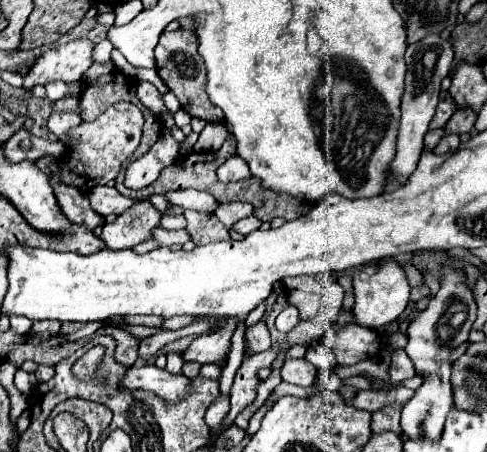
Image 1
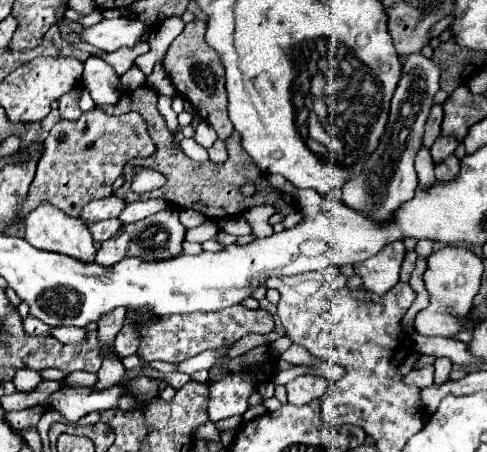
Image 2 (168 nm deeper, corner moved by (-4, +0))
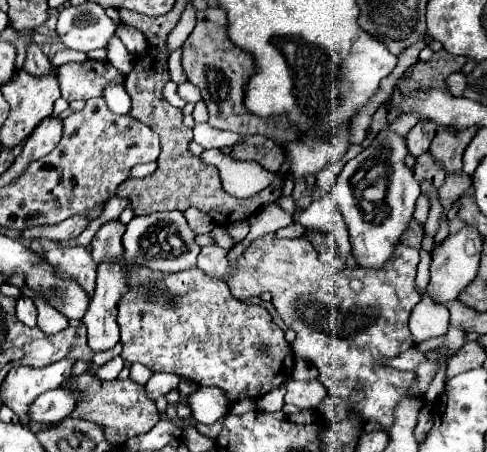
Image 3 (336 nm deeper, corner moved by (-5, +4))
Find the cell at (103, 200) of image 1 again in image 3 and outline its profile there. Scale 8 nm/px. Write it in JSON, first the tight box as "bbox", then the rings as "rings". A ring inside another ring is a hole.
{"bbox":[22,215,88,241],"rings":[[[74,215],[62,223],[56,225],[40,225],[40,227],[30,227],[22,231],[24,239],[52,239],[52,241],[62,241],[62,239],[74,239],[78,237],[88,225],[88,219]]]}

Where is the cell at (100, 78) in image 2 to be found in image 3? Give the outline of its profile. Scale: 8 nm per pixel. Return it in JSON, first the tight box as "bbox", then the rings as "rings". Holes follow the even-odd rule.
{"bbox":[104,83,132,115],"rings":[[[114,83],[114,87],[108,85],[108,87],[104,89],[104,99],[106,99],[108,107],[110,107],[114,113],[126,115],[126,113],[130,111],[130,107],[132,107],[126,89],[124,89],[122,85],[116,85],[116,83]]]}

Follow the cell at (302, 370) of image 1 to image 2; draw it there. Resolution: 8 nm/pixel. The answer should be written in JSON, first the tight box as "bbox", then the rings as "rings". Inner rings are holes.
{"bbox":[287,375,329,405],"rings":[[[299,375],[293,381],[289,381],[287,385],[287,401],[293,405],[305,405],[313,399],[319,399],[325,395],[329,381],[325,377],[319,375]]]}

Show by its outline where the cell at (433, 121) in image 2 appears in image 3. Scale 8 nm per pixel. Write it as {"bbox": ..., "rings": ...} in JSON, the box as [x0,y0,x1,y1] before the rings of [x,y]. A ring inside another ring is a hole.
{"bbox":[406,121,436,157],"rings":[[[422,121],[416,127],[412,127],[410,133],[406,135],[408,153],[414,155],[414,157],[426,153],[434,135],[436,135],[436,125],[432,125],[432,121]]]}

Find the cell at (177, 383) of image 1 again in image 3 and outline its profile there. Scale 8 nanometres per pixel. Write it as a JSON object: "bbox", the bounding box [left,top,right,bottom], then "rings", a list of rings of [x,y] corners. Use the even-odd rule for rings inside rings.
{"bbox":[28,389,78,423],"rings":[[[52,389],[52,391],[38,395],[32,401],[32,407],[28,409],[28,413],[30,413],[28,417],[30,417],[30,421],[40,421],[40,423],[60,421],[60,419],[64,419],[64,415],[70,415],[74,411],[76,401],[78,401],[76,391]]]}

